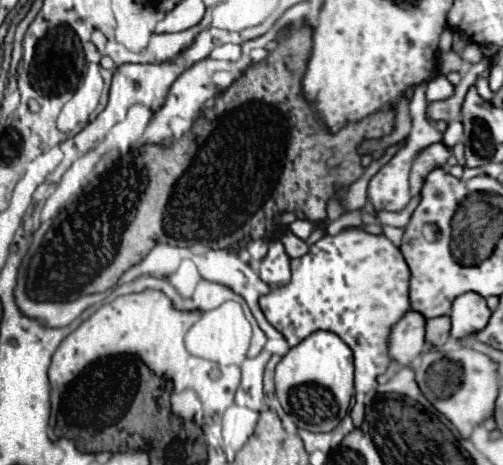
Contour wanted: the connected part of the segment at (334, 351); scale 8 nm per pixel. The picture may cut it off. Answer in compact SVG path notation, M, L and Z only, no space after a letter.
M313 332L301 344L293 346L287 356L275 368L275 390L283 410L295 418L297 428L309 432L331 432L347 414L349 400L353 396L353 352L351 348L333 332Z

